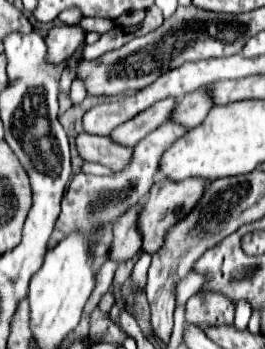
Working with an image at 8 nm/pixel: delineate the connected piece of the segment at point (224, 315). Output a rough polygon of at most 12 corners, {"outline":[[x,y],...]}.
{"outline":[[220,292],[194,294],[186,322],[218,326],[234,322],[234,302]]}

